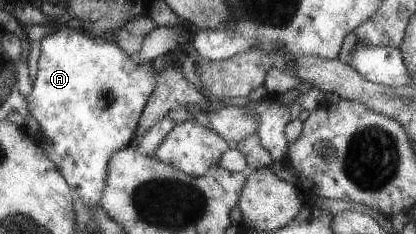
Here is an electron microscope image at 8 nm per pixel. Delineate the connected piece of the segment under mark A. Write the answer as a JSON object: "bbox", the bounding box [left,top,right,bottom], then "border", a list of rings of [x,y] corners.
{"bbox":[24,25,156,209],"border":[[[67,25],[53,28],[53,33],[44,33],[39,50],[35,79],[31,91],[24,96],[27,111],[37,122],[36,140],[43,143],[42,152],[66,181],[74,199],[81,199],[87,209],[95,209],[100,205],[107,161],[115,151],[129,145],[143,106],[153,91],[156,75],[151,71],[150,61],[137,63],[135,55],[127,55],[117,42],[89,37]]]}

